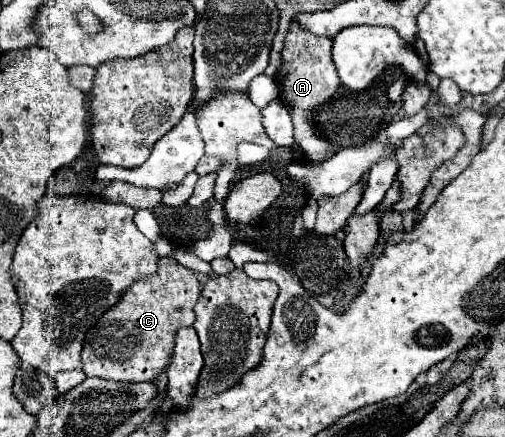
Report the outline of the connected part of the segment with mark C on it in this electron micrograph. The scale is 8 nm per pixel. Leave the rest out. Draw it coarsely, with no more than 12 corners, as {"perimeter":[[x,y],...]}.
{"perimeter":[[173,257],[83,341],[83,371],[155,381],[195,323],[197,275]]}

